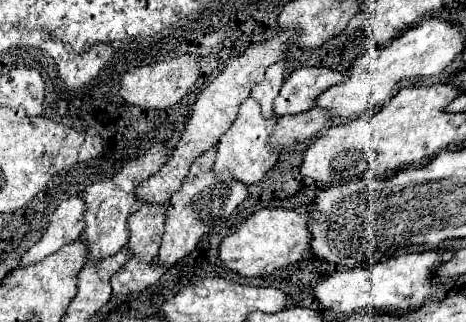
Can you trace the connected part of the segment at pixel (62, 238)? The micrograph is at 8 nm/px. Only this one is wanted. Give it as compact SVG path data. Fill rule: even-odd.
M71 196L69 200L61 202L59 208L53 214L53 220L47 228L47 232L43 234L43 238L23 254L19 266L27 266L31 262L37 262L39 258L53 254L55 250L59 250L61 246L65 246L67 242L75 240L83 228L85 228L85 202L79 196Z

